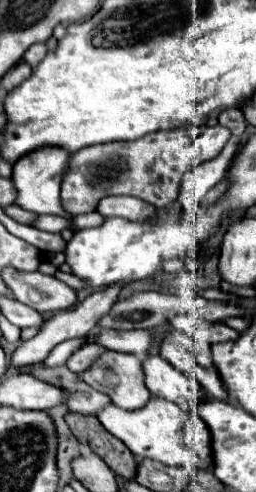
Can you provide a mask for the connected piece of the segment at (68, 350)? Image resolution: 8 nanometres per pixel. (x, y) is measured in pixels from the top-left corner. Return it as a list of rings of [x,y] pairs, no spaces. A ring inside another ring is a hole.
[[[69,339],[69,341],[63,341],[63,343],[59,343],[51,353],[49,353],[49,357],[43,361],[43,365],[47,365],[47,367],[55,367],[55,365],[65,365],[65,361],[67,361],[67,357],[75,351],[75,349],[79,349],[81,345],[85,345],[83,343],[83,339]]]

